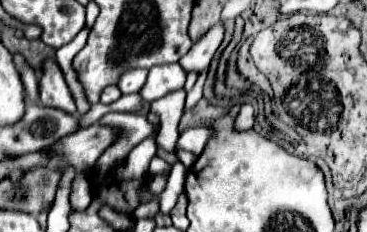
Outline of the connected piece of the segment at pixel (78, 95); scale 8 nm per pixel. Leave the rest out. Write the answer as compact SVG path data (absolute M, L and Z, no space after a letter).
M88 28L80 30L80 34L78 34L68 46L62 46L62 48L56 50L56 64L60 66L60 70L62 70L62 74L64 74L66 82L68 82L70 94L74 96L74 102L76 102L76 106L78 106L78 114L80 114L80 116L86 114L92 104L88 102L88 98L86 98L86 94L84 94L84 88L82 88L82 84L80 84L80 80L78 80L78 72L74 70L72 60L74 60L74 56L84 48L86 38L88 38Z

